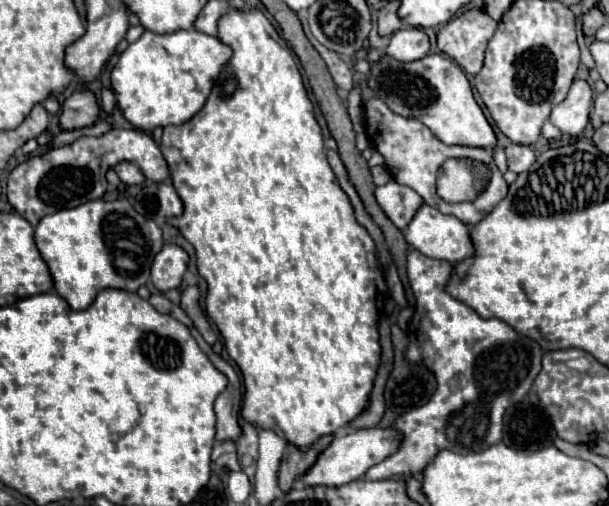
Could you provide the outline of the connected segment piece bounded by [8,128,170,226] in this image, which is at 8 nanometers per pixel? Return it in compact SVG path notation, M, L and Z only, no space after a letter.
M114 128L100 138L82 136L72 144L54 148L44 156L30 158L18 164L8 176L8 202L32 226L38 226L38 222L46 214L102 198L106 192L106 170L122 160L134 162L142 170L142 174L152 182L164 182L170 178L168 162L164 160L160 148L156 146L150 134L136 128Z

